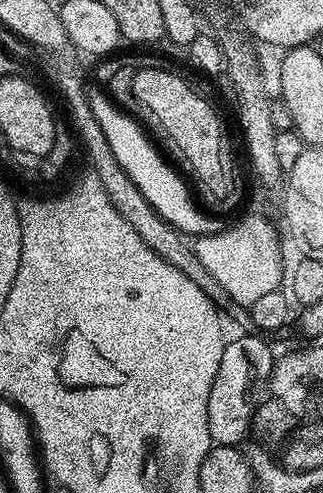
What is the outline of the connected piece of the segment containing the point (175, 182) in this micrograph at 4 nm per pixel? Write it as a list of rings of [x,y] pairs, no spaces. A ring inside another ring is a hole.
[[[97,87],[97,89],[90,88],[88,90],[88,96],[89,96],[92,114],[95,115],[96,122],[98,122],[101,127],[103,127],[103,132],[105,135],[107,135],[107,140],[109,144],[111,145],[111,150],[114,151],[115,159],[119,161],[119,165],[123,167],[123,171],[125,171],[127,175],[130,177],[131,182],[135,183],[135,187],[137,187],[139,191],[142,192],[142,195],[146,199],[147,203],[149,203],[151,207],[154,208],[155,212],[157,212],[158,215],[162,217],[162,219],[164,219],[173,229],[176,229],[178,233],[184,235],[186,238],[189,238],[189,239],[196,239],[198,237],[206,237],[207,235],[215,235],[219,231],[223,231],[225,228],[227,228],[225,221],[220,221],[219,218],[212,217],[212,215],[209,213],[204,213],[204,211],[205,212],[209,212],[209,211],[206,211],[204,208],[202,208],[200,204],[198,204],[199,206],[197,206],[196,203],[193,202],[194,194],[191,192],[191,189],[190,189],[191,194],[189,194],[189,189],[187,186],[185,186],[184,179],[181,178],[180,175],[177,174],[176,171],[173,170],[172,167],[169,166],[168,163],[165,162],[163,158],[161,158],[160,151],[157,150],[156,147],[152,145],[151,142],[149,142],[148,135],[145,134],[143,130],[141,130],[142,122],[138,120],[138,118],[134,117],[132,113],[125,112],[124,109],[121,109],[118,105],[116,105],[116,103],[113,102],[111,98],[109,98],[109,94],[105,92],[104,88],[101,88],[101,87]]]

